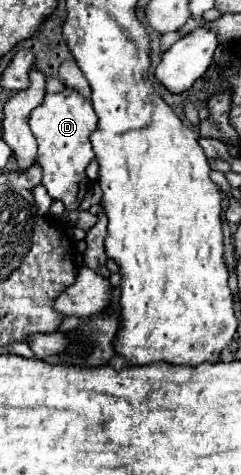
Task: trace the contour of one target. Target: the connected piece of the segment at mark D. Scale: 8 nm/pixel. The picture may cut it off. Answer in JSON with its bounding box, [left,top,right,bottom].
[30,87,96,211]

